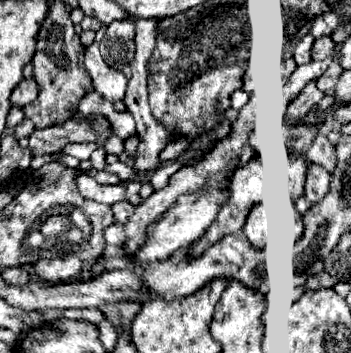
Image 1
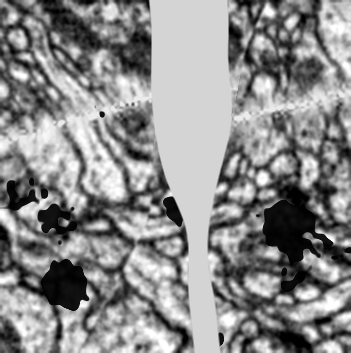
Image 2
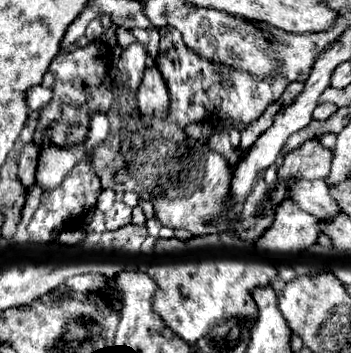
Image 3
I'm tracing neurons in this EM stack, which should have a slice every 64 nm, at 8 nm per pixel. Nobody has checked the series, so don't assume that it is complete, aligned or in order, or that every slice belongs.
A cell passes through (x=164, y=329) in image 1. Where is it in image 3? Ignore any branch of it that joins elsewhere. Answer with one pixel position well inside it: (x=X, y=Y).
(x=209, y=300)

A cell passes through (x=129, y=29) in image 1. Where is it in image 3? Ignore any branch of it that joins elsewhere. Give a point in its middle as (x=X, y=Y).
(x=189, y=196)

